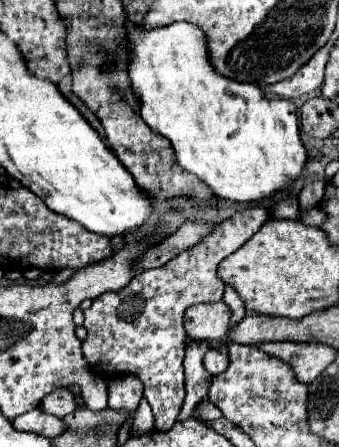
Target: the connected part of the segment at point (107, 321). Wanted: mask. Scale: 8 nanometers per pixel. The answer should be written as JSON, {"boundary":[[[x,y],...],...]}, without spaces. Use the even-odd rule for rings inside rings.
{"boundary":[[[249,205],[243,211],[233,213],[223,223],[219,223],[199,245],[183,251],[175,259],[171,259],[167,265],[151,269],[147,273],[139,273],[139,277],[133,277],[127,287],[121,291],[109,291],[93,299],[93,305],[85,309],[85,323],[87,337],[83,341],[83,357],[93,373],[105,377],[115,375],[135,375],[145,385],[145,399],[149,401],[153,415],[155,415],[155,429],[167,431],[177,419],[177,413],[181,411],[183,399],[185,399],[185,373],[183,373],[183,355],[185,355],[185,341],[187,333],[183,329],[183,313],[187,307],[197,303],[213,303],[223,296],[225,283],[219,277],[219,263],[235,253],[251,235],[255,235],[267,221],[271,219],[269,211],[263,205]]]}

